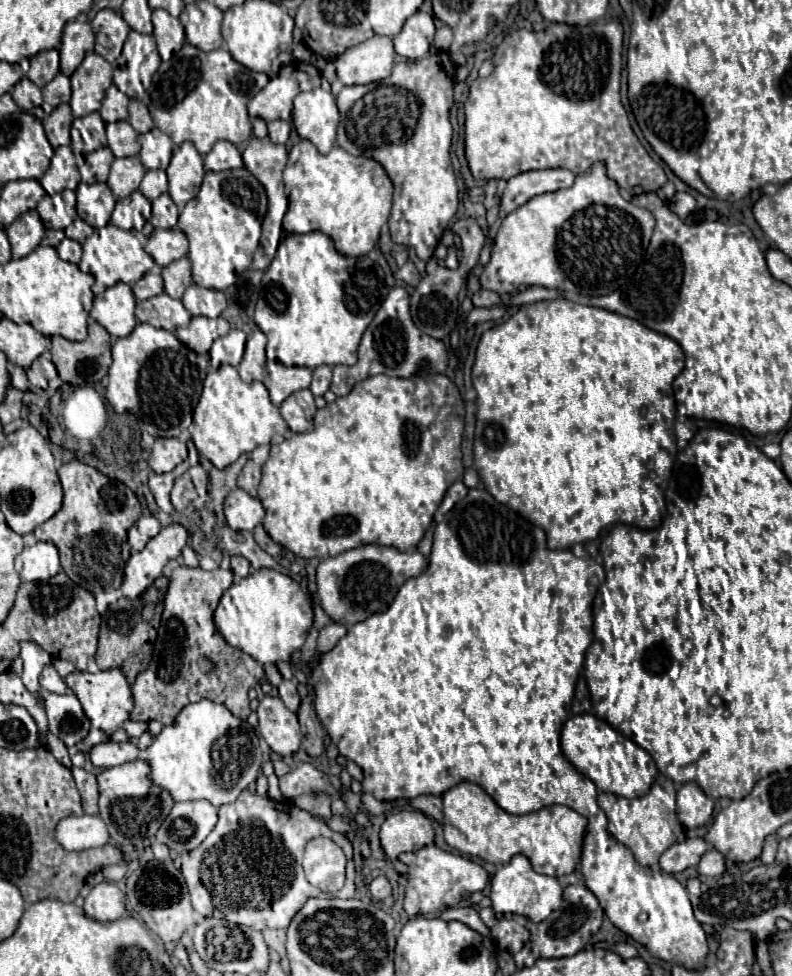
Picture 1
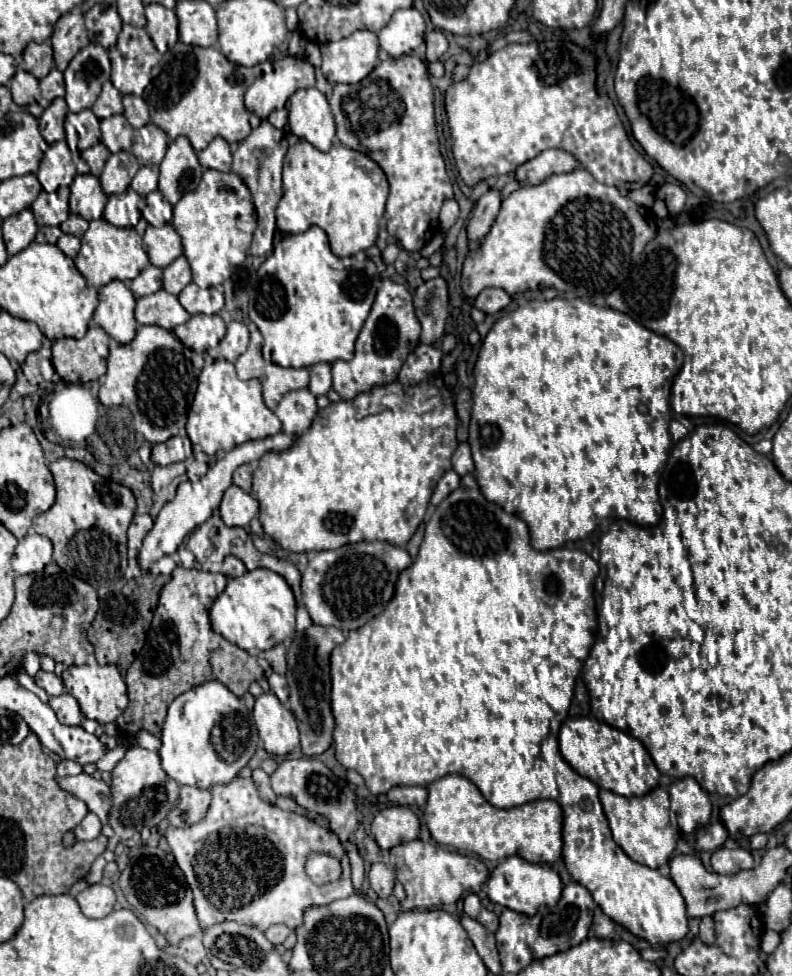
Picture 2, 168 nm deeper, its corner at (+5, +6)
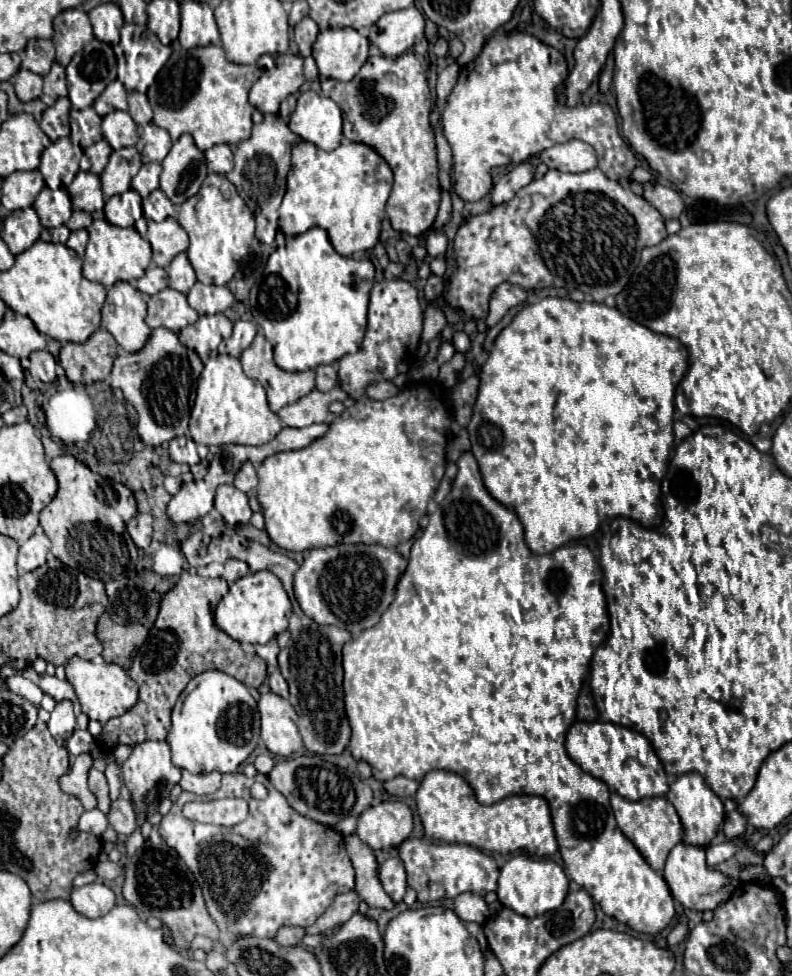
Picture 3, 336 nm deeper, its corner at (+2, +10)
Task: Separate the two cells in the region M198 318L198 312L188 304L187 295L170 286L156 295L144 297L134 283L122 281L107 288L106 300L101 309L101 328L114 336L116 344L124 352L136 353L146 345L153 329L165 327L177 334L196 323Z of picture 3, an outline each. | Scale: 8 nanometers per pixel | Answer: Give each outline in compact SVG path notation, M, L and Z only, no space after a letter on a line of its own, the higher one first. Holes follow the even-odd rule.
M118 282L107 288L101 309L101 328L116 339L124 352L140 351L152 334L146 324L147 300L134 283Z
M170 286L163 292L146 297L146 300L146 324L152 330L165 327L177 334L198 321L199 314L188 304L187 295L171 289Z

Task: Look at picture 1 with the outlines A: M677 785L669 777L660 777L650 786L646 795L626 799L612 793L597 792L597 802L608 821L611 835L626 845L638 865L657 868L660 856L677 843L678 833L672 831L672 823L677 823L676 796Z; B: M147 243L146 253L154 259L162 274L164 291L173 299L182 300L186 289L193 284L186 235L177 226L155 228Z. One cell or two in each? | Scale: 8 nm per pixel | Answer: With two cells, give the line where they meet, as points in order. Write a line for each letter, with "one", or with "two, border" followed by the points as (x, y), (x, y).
A: one
B: two, border (186, 256), (177, 258), (159, 269)

